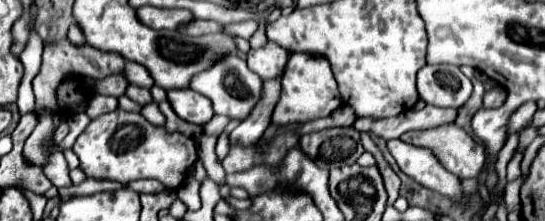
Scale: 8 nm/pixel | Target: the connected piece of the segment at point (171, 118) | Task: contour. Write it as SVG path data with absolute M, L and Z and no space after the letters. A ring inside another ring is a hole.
M165 100L158 104L160 111L166 118L165 128L168 132L179 131L186 133L187 136L196 136L197 125L181 120L171 107L168 100Z

